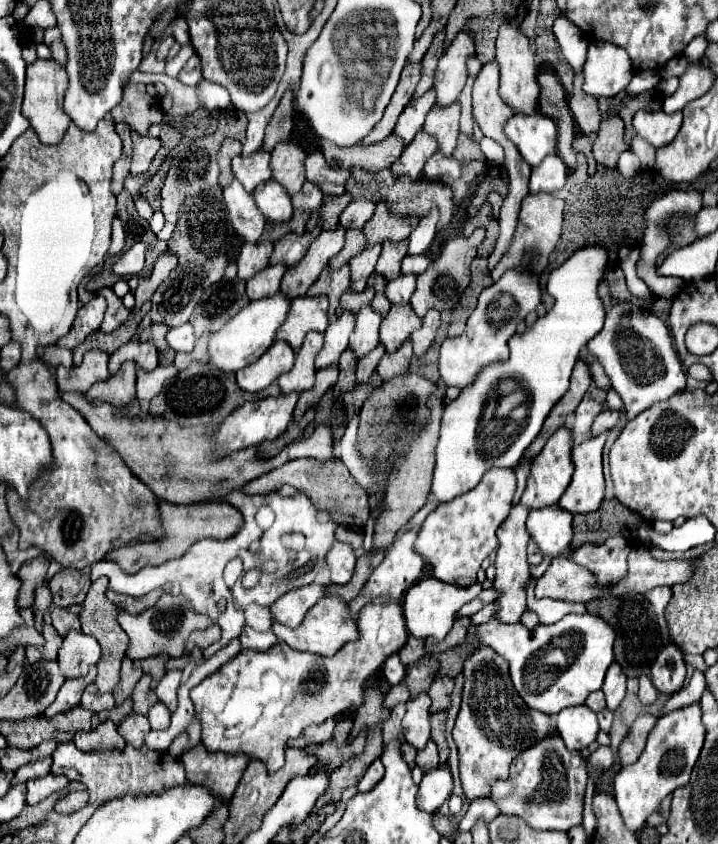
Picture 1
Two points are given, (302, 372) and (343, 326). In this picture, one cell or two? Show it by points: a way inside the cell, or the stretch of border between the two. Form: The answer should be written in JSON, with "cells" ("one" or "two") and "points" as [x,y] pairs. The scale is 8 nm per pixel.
{"cells":"two","points":[[316,370],[314,362],[324,343],[322,332]]}

